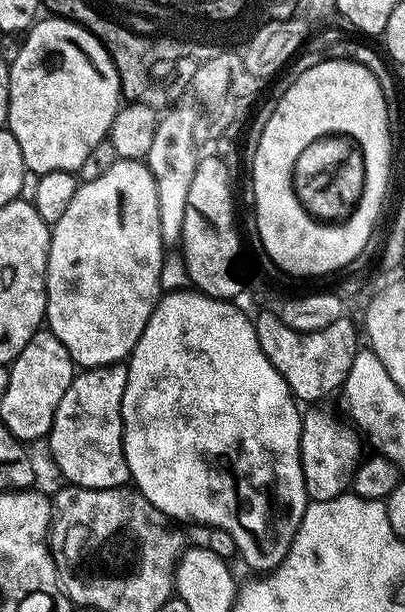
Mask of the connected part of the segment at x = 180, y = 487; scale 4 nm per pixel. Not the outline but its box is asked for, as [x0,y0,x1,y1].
[121,290,311,572]

